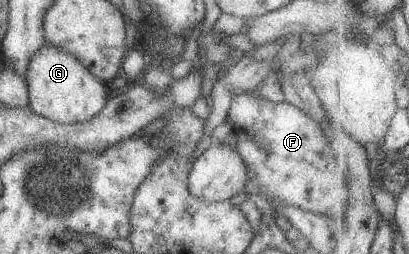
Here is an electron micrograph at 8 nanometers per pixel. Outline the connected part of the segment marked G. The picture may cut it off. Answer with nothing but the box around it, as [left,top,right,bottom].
[25,44,107,124]

